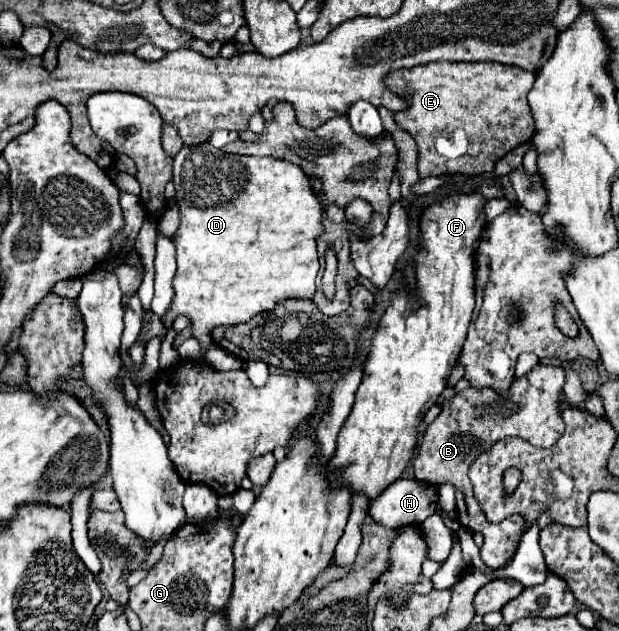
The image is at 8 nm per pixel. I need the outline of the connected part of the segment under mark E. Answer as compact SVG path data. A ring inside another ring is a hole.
M450 62L426 63L412 69L396 69L384 77L384 85L398 97L408 99L408 109L394 115L398 127L408 131L418 145L418 175L480 175L494 171L494 163L504 157L508 151L518 147L524 141L530 141L534 135L534 119L530 117L530 107L526 101L528 91L534 85L536 75L518 67L502 65L497 62ZM464 129L468 137L468 151L458 159L446 159L436 153L434 139L442 131Z

